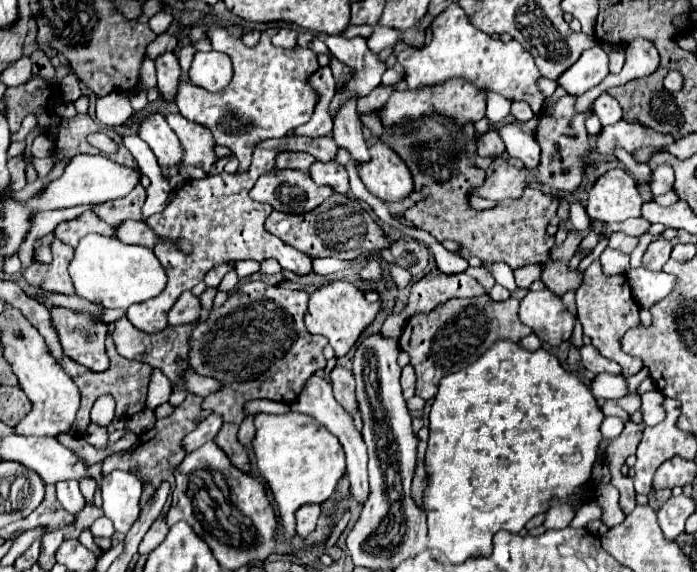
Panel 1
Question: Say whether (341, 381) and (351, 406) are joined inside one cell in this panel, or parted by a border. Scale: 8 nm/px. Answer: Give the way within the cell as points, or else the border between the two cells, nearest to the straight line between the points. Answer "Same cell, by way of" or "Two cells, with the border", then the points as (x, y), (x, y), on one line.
Same cell, by way of (345, 393)

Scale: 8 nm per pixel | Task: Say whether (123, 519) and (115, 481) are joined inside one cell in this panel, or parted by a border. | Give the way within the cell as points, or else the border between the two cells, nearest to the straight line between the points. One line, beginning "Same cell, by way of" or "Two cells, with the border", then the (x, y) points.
Same cell, by way of (121, 500)

